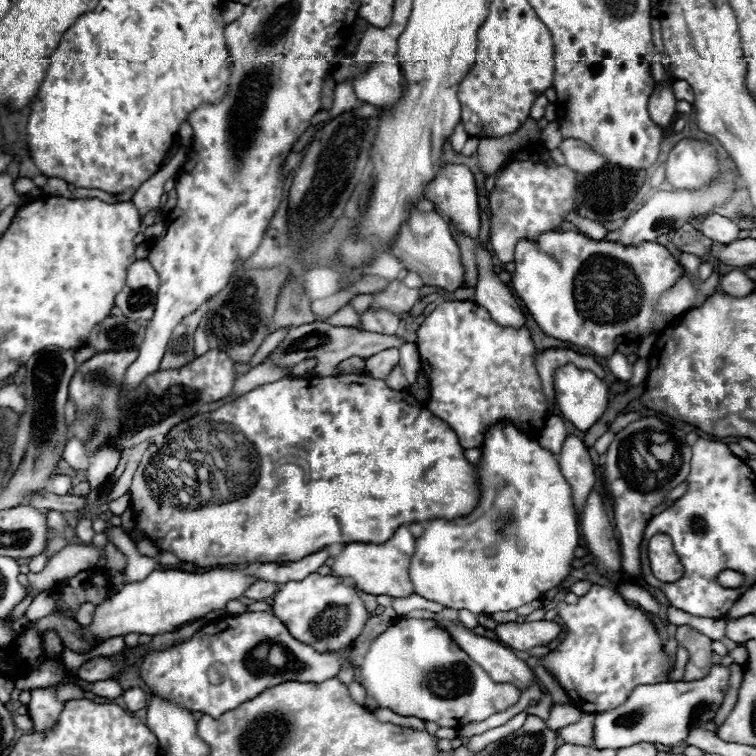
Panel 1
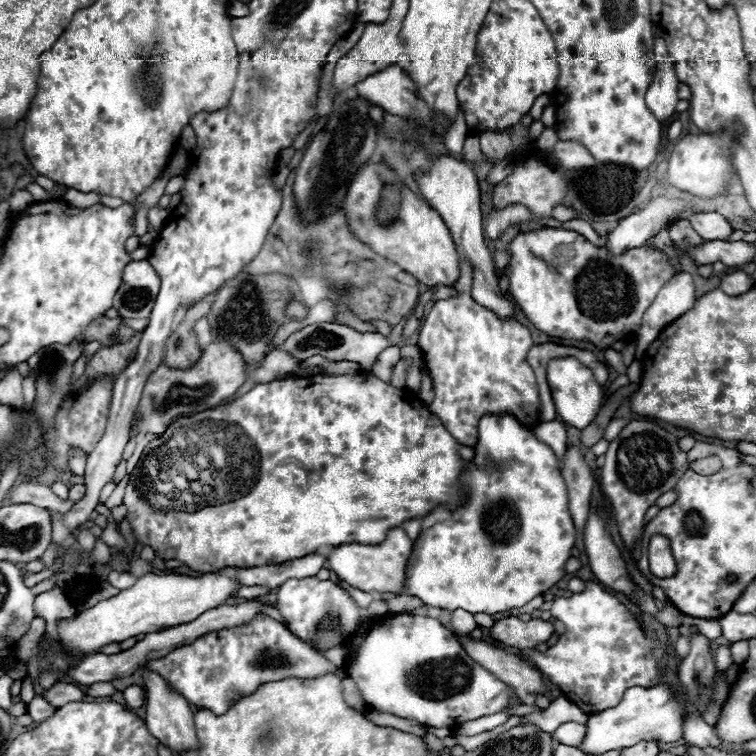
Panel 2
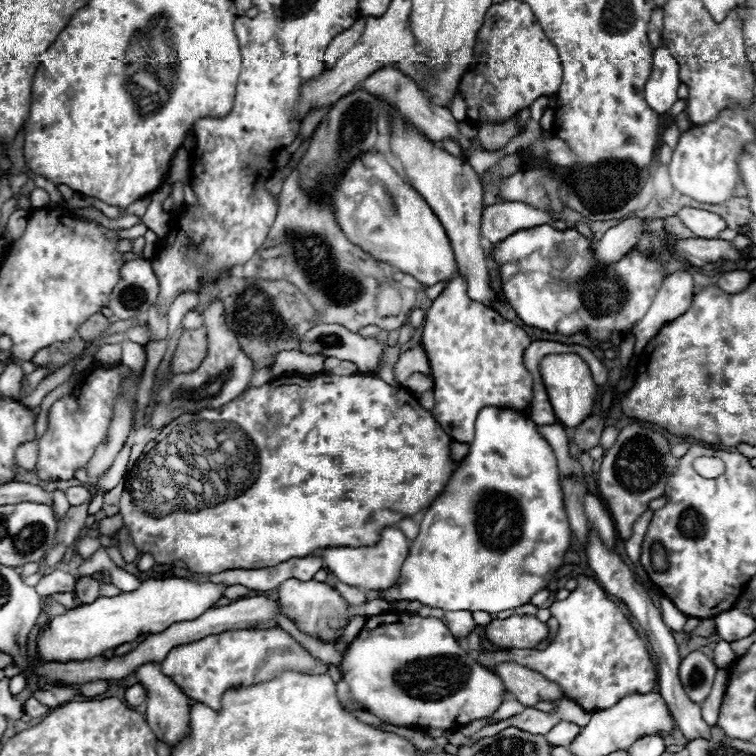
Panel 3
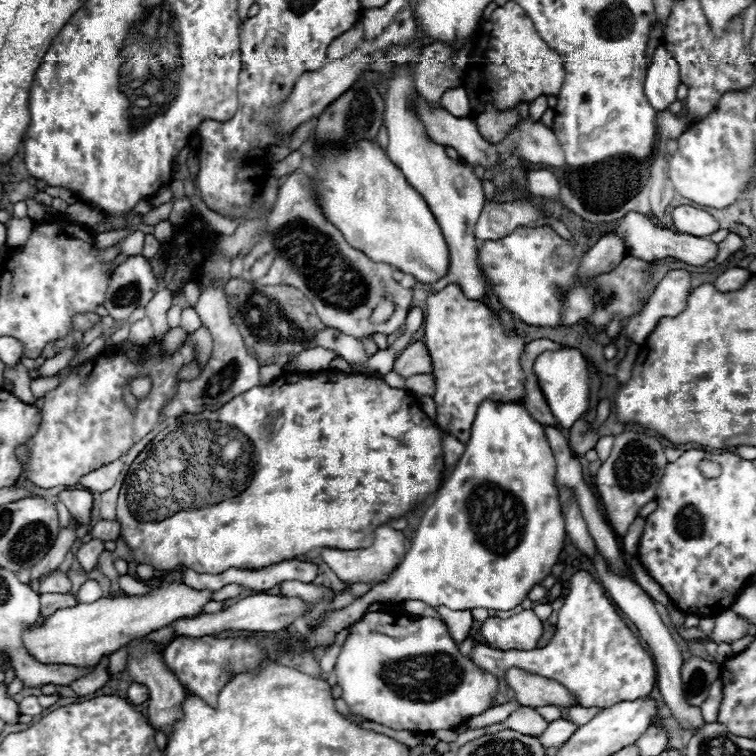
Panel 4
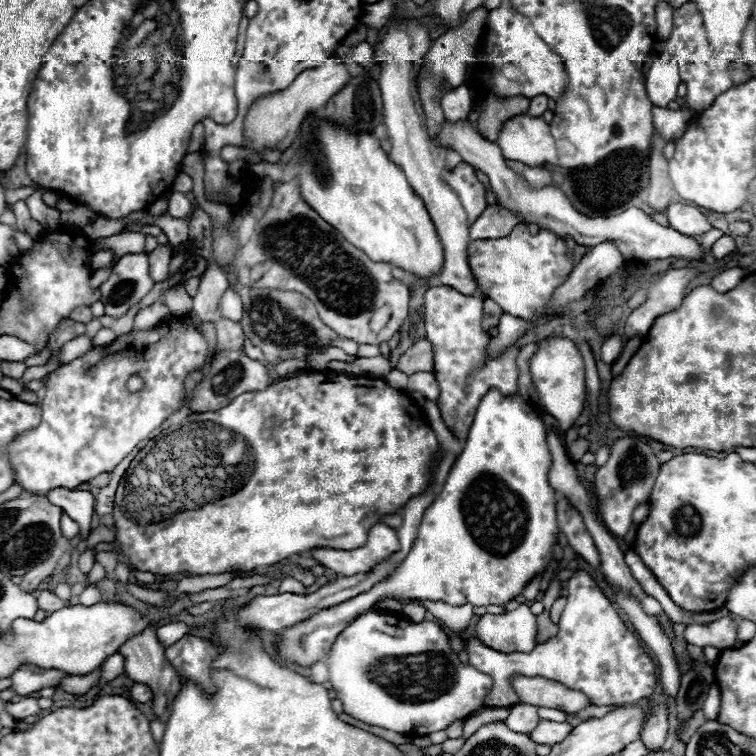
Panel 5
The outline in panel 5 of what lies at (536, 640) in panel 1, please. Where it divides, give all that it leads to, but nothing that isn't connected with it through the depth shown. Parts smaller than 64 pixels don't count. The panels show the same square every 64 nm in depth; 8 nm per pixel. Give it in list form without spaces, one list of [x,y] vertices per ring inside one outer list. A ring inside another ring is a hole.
[[[526,604],[502,614],[484,614],[476,624],[476,638],[498,652],[530,652],[536,646],[536,616]]]

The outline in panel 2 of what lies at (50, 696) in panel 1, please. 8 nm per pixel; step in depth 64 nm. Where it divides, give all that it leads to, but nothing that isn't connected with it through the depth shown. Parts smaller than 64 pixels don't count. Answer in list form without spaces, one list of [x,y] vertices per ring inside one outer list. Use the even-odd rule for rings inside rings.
[[[34,696],[34,698],[28,702],[26,710],[28,710],[28,714],[32,716],[34,722],[44,722],[46,718],[50,718],[50,716],[56,712],[56,708],[54,708],[52,704],[48,704],[42,696]]]

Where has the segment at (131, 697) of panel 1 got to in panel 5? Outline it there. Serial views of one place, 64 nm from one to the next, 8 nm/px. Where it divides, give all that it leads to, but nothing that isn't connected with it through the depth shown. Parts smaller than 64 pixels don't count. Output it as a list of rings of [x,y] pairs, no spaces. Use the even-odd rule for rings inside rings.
[[[134,684],[132,686],[132,690],[130,690],[130,694],[132,694],[132,700],[136,700],[136,702],[150,702],[152,700],[152,690],[146,686],[146,684]]]

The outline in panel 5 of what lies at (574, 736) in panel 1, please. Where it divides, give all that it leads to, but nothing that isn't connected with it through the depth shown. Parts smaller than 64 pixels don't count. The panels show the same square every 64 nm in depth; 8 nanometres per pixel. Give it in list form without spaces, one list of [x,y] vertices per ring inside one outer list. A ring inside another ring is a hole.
[[[540,720],[538,726],[528,732],[528,738],[536,744],[556,744],[560,740],[564,740],[564,736],[568,736],[568,732],[572,732],[572,726],[568,722],[552,722],[552,720]]]

